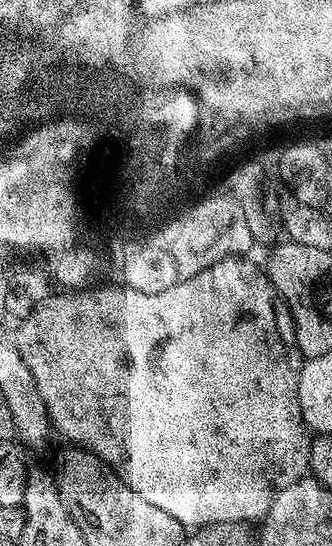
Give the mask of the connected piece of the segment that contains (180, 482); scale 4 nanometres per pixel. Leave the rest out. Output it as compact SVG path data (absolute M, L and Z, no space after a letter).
M228 257L220 260L216 264L212 264L208 268L204 268L199 275L192 276L182 283L174 283L170 288L164 289L164 292L153 293L148 295L143 292L125 290L124 288L116 288L109 286L107 294L86 294L80 300L56 300L55 303L39 314L35 318L30 318L28 328L23 335L22 351L28 356L30 365L32 366L32 380L36 380L36 388L40 392L40 400L44 400L46 405L46 417L49 425L54 426L67 438L67 443L73 444L75 447L91 450L100 461L110 466L116 473L118 478L124 480L124 484L128 484L128 488L132 488L132 492L137 492L139 496L144 496L144 500L148 500L148 504L156 504L156 508L160 508L160 512L168 512L168 516L172 516L180 523L183 528L197 528L207 526L213 522L241 522L250 524L250 521L260 520L268 512L268 508L272 504L274 497L284 488L288 488L288 484L296 484L296 480L307 477L310 468L310 443L311 435L306 429L304 420L300 416L300 404L298 403L298 375L293 374L288 368L285 360L286 350L280 344L280 338L276 332L274 320L274 304L275 299L272 297L271 287L268 285L267 279L263 277L258 270L245 257Z

